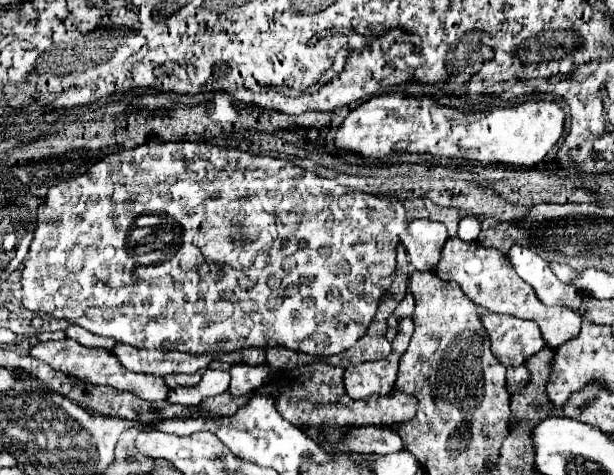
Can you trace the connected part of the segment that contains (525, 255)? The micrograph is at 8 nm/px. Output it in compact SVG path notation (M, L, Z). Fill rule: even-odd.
M513 244L509 250L509 260L515 268L515 272L533 286L539 300L547 306L565 306L575 310L579 306L579 294L573 284L561 282L549 264L533 250L521 244Z

